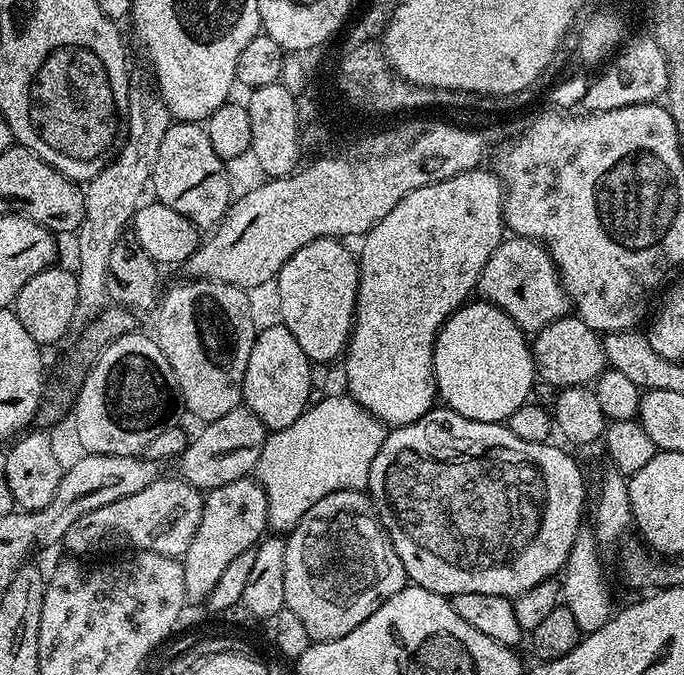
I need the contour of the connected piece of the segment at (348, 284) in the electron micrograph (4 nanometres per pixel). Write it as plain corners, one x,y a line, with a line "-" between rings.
339,239
315,240
286,266
274,281
276,296
280,299
279,319
294,334
298,346
317,364
328,364
343,357
352,326
356,319
356,295
360,285
360,265
355,251
347,248

